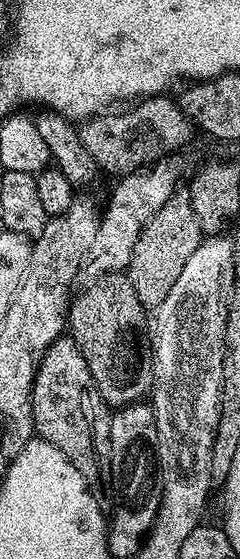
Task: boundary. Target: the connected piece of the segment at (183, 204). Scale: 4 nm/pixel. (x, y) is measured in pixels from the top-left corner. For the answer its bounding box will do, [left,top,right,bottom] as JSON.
[128,191,204,311]

